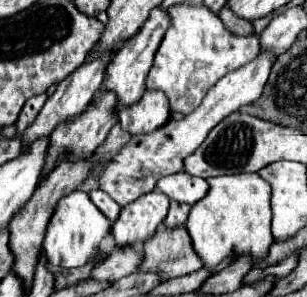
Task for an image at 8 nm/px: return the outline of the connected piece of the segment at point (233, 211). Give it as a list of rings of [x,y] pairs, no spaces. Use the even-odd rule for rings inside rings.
[[[231,174],[207,178],[209,192],[195,202],[189,212],[187,230],[193,240],[195,252],[207,268],[215,268],[229,254],[251,254],[255,260],[267,256],[273,242],[271,236],[271,186],[259,174]]]

